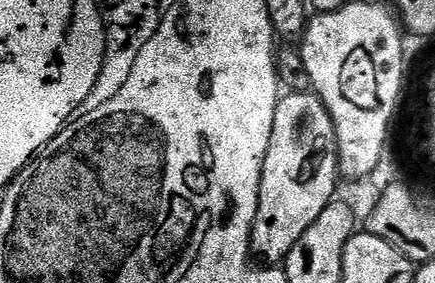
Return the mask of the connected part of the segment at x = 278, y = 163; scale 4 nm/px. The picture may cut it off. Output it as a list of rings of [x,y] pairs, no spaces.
[[[309,90],[295,95],[283,94],[278,100],[276,117],[272,125],[272,137],[268,141],[268,153],[264,157],[264,169],[260,177],[260,201],[256,209],[256,221],[250,238],[250,250],[259,260],[270,265],[281,264],[292,253],[292,245],[308,233],[312,221],[324,213],[329,203],[335,202],[340,184],[338,165],[338,138],[332,117],[321,99]]]

